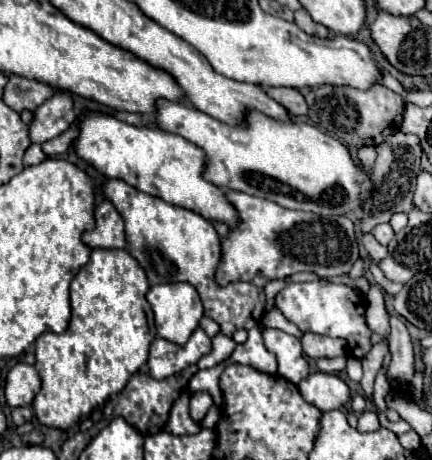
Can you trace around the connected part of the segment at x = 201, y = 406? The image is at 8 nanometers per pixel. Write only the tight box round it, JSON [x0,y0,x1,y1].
[190,392,214,422]

